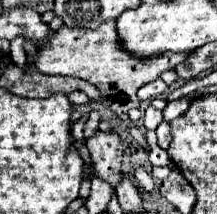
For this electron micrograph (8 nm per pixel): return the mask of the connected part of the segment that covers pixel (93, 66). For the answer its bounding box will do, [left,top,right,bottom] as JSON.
[34,21,188,123]

